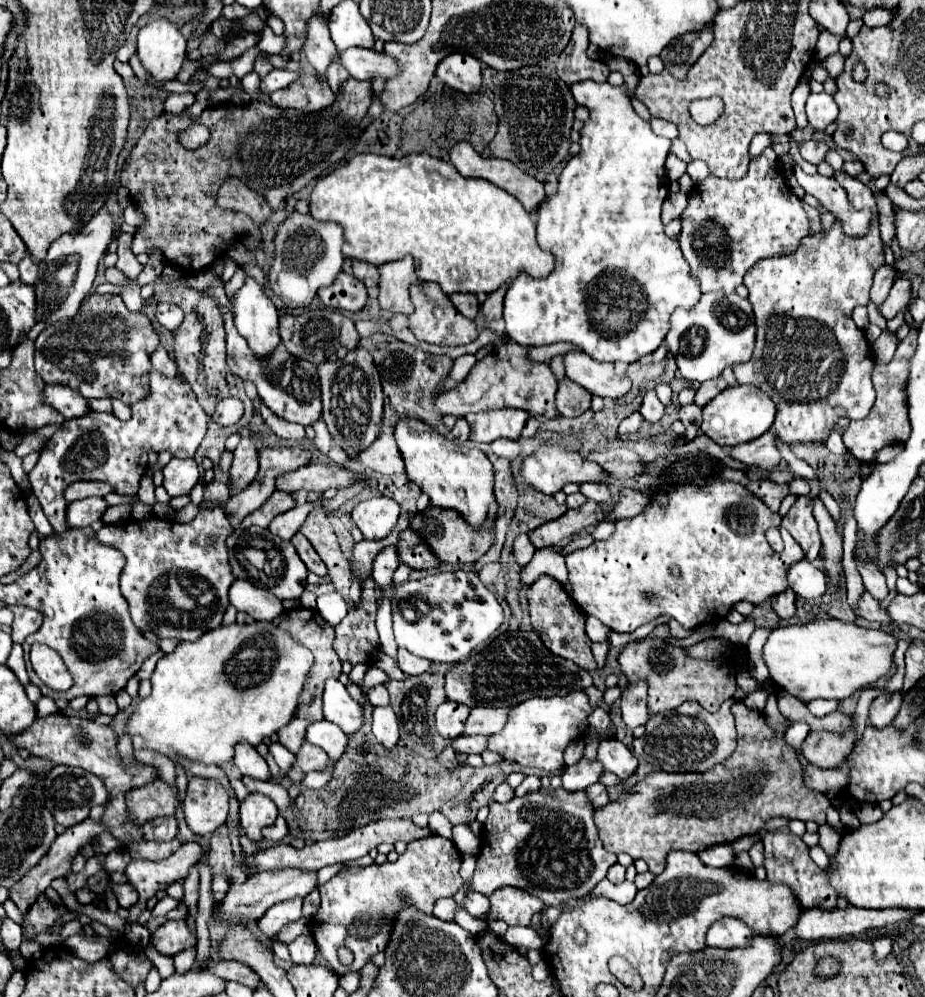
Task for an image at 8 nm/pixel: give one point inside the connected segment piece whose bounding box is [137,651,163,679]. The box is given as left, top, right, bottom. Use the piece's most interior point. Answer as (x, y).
(148, 667)

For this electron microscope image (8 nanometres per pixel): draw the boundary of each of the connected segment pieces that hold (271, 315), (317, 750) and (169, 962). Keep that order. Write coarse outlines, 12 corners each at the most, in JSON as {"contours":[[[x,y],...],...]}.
{"contours":[[[251,275],[233,293],[235,327],[263,359],[279,343],[277,307]],[[302,743],[295,757],[305,773],[323,769],[327,759],[321,747]],[[151,942],[144,949],[159,969],[161,979],[175,973],[173,959],[153,949]]]}

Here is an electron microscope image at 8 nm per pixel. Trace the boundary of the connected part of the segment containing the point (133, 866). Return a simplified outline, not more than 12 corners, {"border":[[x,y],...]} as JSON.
{"border":[[183,843],[163,861],[131,859],[127,883],[139,900],[127,921],[137,923],[146,903],[203,855],[199,843]]}

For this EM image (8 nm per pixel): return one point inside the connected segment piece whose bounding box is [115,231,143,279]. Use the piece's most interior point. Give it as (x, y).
(127, 263)

